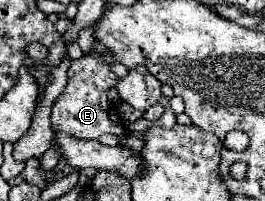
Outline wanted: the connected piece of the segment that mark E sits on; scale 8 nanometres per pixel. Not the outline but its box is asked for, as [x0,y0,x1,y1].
[51,40,127,140]

